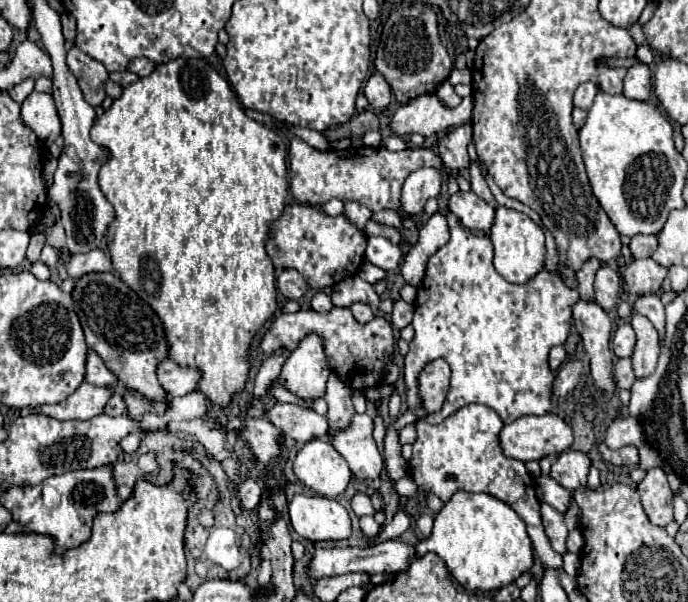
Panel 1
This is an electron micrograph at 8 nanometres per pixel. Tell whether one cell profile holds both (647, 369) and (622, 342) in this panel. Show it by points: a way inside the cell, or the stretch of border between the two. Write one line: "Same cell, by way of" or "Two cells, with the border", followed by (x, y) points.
Two cells, with the border (628, 320), (631, 324), (631, 327), (635, 330), (636, 333), (636, 345), (633, 354), (631, 355), (631, 358)

